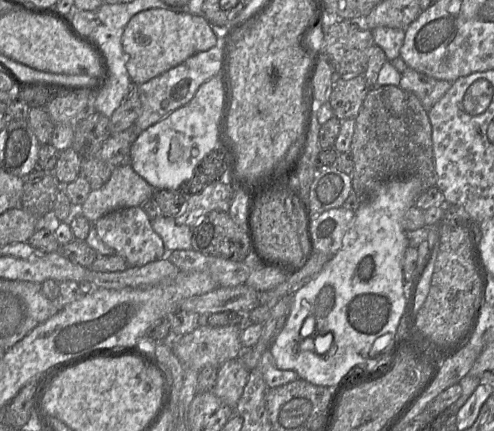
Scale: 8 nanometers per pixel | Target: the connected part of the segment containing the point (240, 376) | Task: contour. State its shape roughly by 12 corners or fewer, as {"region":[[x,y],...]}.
{"region":[[240,358],[218,368],[214,394],[234,410],[249,373]]}

